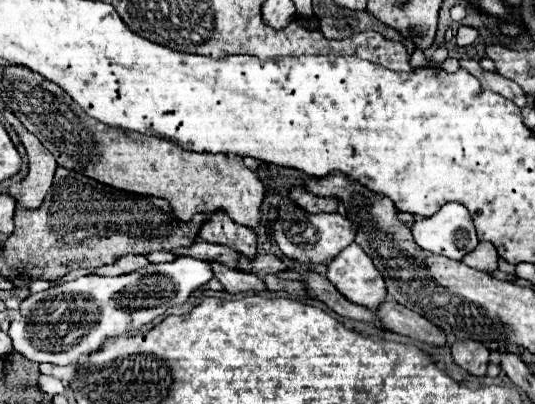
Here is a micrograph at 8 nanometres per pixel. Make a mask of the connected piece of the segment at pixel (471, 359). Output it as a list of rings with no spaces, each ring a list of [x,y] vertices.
[[[457,340],[451,346],[451,354],[455,364],[465,368],[473,376],[485,376],[489,364],[489,350],[481,342],[475,340]]]

